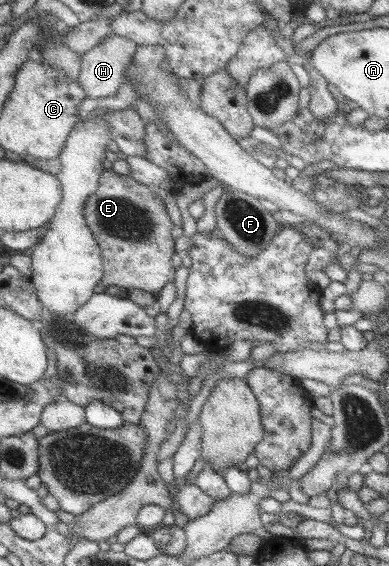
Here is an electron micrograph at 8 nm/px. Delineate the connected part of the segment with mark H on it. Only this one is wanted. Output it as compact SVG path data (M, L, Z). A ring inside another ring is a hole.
M110 34L109 38L105 38L95 48L82 54L77 83L83 88L85 98L97 99L115 96L119 88L125 83L125 70L133 62L137 48L138 46L133 40Z

